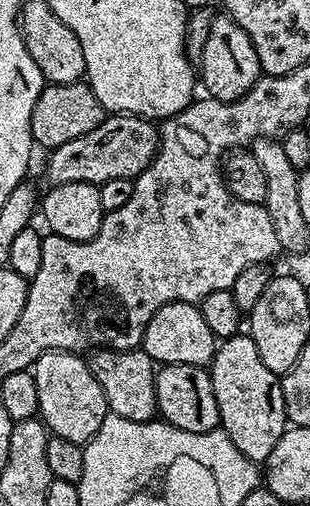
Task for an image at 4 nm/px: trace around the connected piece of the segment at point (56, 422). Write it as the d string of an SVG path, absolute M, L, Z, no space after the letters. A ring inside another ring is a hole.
M48 351L38 357L34 374L38 385L38 415L49 432L81 445L92 439L110 412L102 385L98 385L88 368L88 359L75 351Z

